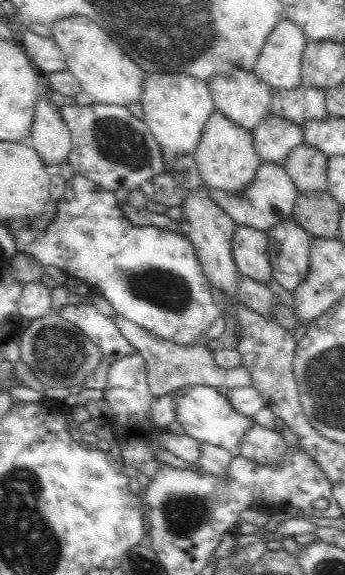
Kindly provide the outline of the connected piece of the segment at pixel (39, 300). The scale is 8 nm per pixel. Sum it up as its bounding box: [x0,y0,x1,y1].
[18,281,51,320]

